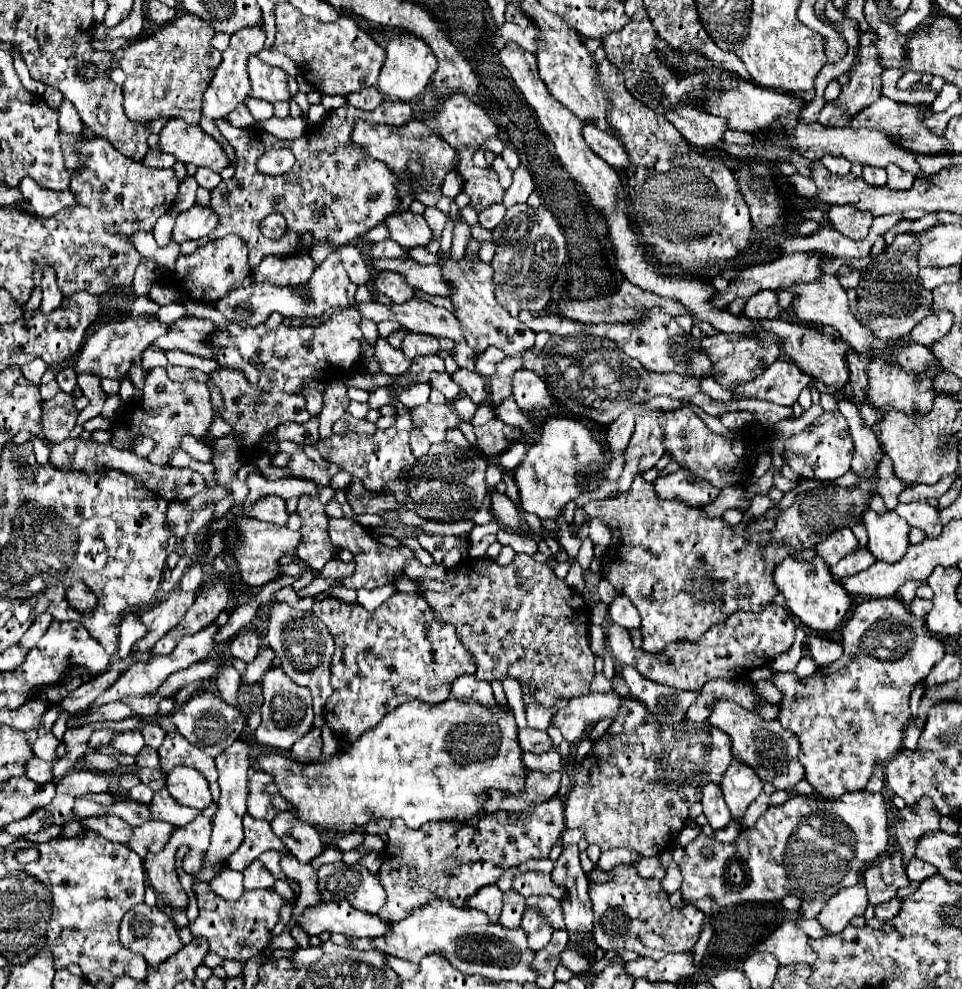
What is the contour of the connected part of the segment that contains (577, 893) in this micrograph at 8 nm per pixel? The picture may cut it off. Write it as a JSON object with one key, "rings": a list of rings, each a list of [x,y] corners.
{"rings":[[[577,844],[563,846],[563,852],[555,862],[555,870],[551,878],[555,884],[567,890],[567,898],[561,900],[561,910],[563,910],[571,940],[579,942],[583,938],[591,938],[593,910],[589,900],[589,880],[579,864]]]}

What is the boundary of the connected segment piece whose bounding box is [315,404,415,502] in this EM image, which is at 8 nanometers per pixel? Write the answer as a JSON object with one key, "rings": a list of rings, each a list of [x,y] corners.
{"rings":[[[397,404],[397,414],[399,414],[399,418],[397,418],[395,426],[391,426],[387,430],[377,430],[369,438],[359,436],[359,434],[343,434],[343,436],[331,434],[325,440],[319,438],[315,442],[315,446],[327,462],[337,464],[341,470],[347,470],[351,476],[359,478],[367,492],[391,494],[391,496],[395,496],[397,502],[405,502],[409,492],[403,482],[397,482],[397,478],[401,476],[403,470],[407,470],[415,464],[415,456],[411,454],[411,448],[409,448],[409,432],[413,428],[413,422],[407,416],[409,410],[401,404]]]}

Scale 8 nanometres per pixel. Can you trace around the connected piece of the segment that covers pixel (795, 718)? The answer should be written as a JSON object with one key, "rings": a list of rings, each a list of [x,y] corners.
{"rings":[[[871,598],[871,600],[859,602],[857,608],[853,610],[853,614],[845,620],[845,624],[843,624],[843,628],[841,628],[841,644],[843,644],[843,656],[841,656],[839,660],[835,660],[833,664],[819,668],[813,676],[801,680],[801,678],[795,676],[793,672],[777,672],[775,678],[773,678],[773,684],[775,684],[779,690],[783,690],[783,694],[785,694],[783,700],[781,700],[781,704],[779,704],[781,710],[779,710],[779,718],[777,718],[777,720],[781,722],[783,728],[789,728],[791,732],[795,732],[795,734],[799,736],[799,742],[801,742],[799,760],[801,760],[801,764],[805,766],[805,772],[807,772],[805,780],[815,788],[815,792],[817,792],[819,796],[829,798],[829,800],[831,800],[831,798],[841,798],[841,796],[847,794],[847,792],[863,790],[863,788],[867,786],[871,774],[873,774],[875,762],[877,762],[877,760],[887,762],[891,756],[899,754],[899,750],[901,750],[901,740],[903,740],[903,730],[905,730],[905,726],[907,726],[909,720],[911,720],[911,710],[909,710],[909,696],[911,696],[911,690],[913,690],[913,686],[915,686],[919,680],[923,680],[923,678],[931,672],[931,668],[937,664],[937,660],[941,660],[941,658],[945,656],[945,644],[943,644],[935,634],[931,634],[931,632],[927,630],[925,620],[915,618],[915,616],[905,608],[905,604],[903,604],[901,600],[897,600],[897,598]]]}

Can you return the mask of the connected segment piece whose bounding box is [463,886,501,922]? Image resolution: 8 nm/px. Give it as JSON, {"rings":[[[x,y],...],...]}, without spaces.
{"rings":[[[485,886],[479,890],[479,894],[475,894],[475,898],[467,898],[467,906],[463,908],[481,910],[489,916],[491,922],[497,922],[501,914],[501,890],[497,886]]]}

